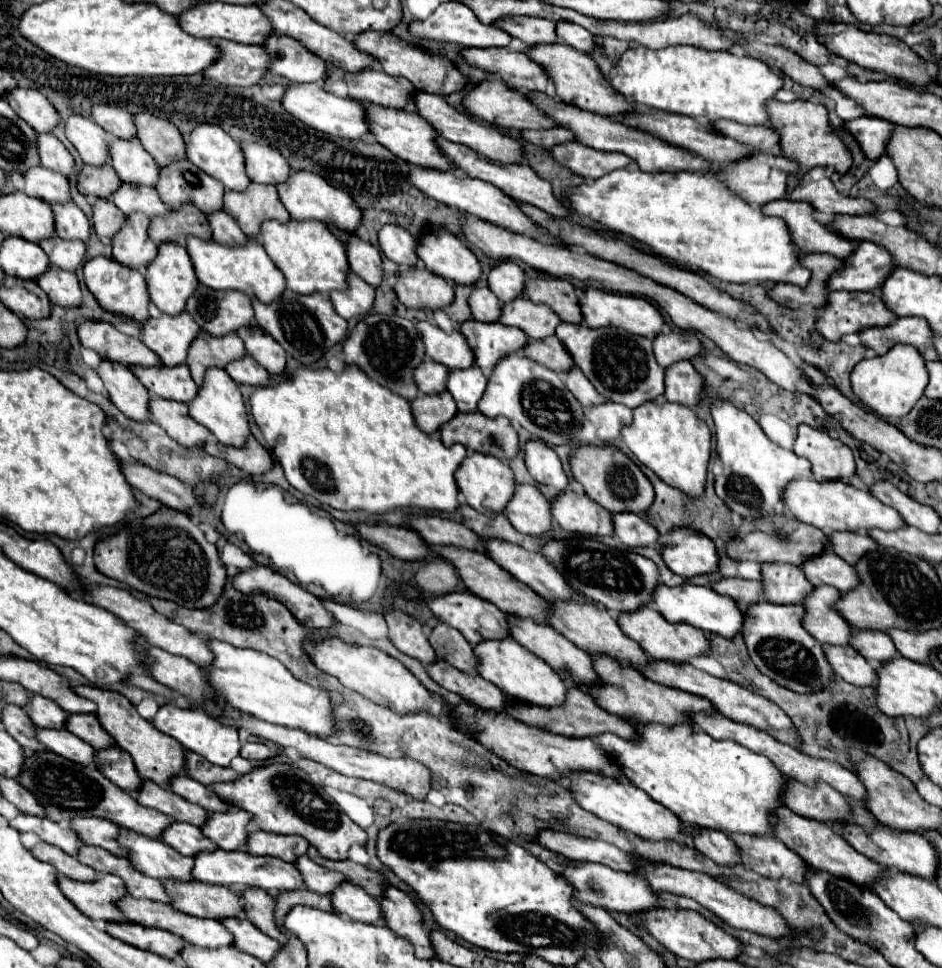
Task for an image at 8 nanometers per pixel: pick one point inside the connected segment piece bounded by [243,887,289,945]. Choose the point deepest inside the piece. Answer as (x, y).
(259, 906)

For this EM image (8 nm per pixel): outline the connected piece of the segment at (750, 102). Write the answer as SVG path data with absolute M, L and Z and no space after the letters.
M673 45L659 51L645 47L627 49L617 61L609 83L629 101L665 113L701 117L709 123L731 119L745 125L767 125L769 113L765 105L783 87L783 77L753 57L737 57L733 53L707 51L691 45Z

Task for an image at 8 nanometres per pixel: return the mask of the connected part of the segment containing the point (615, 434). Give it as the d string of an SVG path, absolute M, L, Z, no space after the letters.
M611 401L585 409L585 417L593 425L597 425L597 437L603 443L613 443L615 439L619 439L623 425L631 423L631 415L633 411L629 407Z

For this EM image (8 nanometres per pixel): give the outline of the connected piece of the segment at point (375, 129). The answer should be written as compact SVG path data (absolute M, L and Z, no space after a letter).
M365 103L365 107L369 113L367 123L369 123L371 133L393 155L401 157L403 161L407 161L411 165L425 165L431 169L455 169L455 165L449 161L449 157L445 157L445 153L441 153L441 149L435 143L439 133L435 133L435 129L431 125L427 125L427 121L419 113L383 109L381 105L373 105L373 103Z

